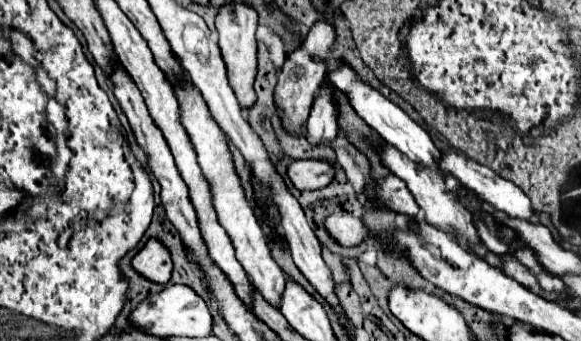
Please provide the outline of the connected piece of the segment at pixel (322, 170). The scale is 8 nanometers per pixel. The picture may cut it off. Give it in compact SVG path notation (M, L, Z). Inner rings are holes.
M291 161L287 165L287 175L291 183L299 191L313 191L323 189L333 181L333 165L327 161Z

